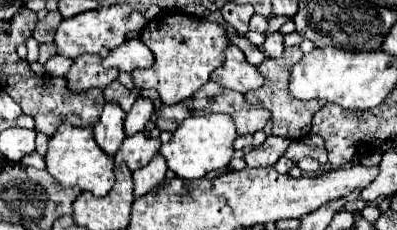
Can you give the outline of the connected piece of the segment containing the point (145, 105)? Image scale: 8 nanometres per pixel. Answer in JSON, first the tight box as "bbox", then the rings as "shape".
{"bbox":[125,98,153,135],"shape":[[[147,98],[137,99],[137,102],[133,103],[133,107],[131,107],[131,111],[127,113],[125,133],[135,135],[139,131],[145,131],[151,115],[153,115],[153,103]]]}

